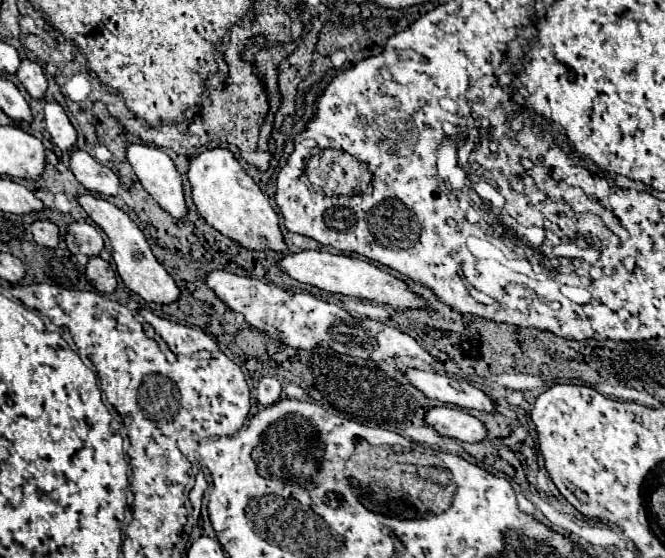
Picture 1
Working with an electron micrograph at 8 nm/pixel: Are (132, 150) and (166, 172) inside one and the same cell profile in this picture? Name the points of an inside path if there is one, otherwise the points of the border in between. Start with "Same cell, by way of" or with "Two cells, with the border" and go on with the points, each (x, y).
Same cell, by way of (149, 163)

